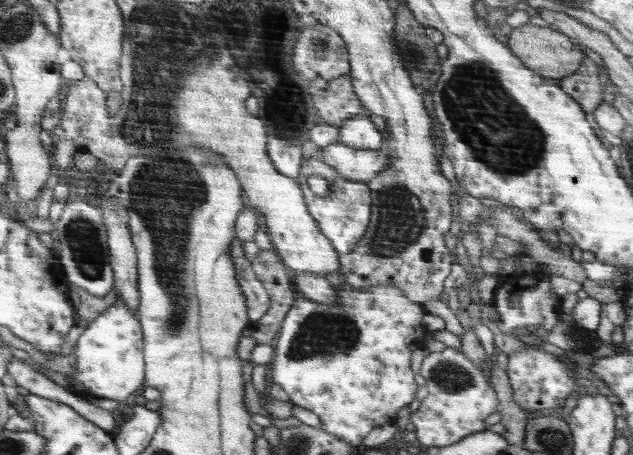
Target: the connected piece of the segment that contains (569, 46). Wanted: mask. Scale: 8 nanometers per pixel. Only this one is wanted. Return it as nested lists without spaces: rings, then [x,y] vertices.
[[[527,23],[518,28],[513,28],[508,35],[507,44],[531,70],[555,82],[573,75],[584,61],[584,51],[572,44],[568,35],[559,32],[553,27],[534,26],[531,23]]]

